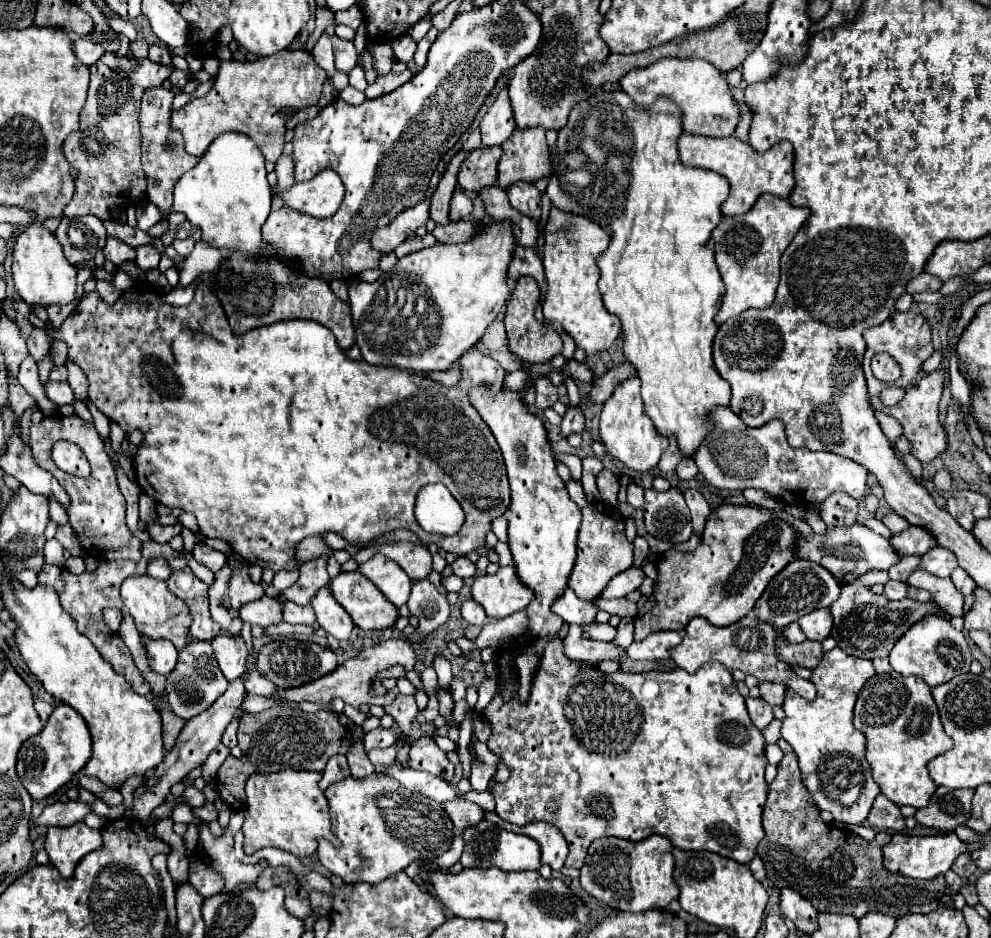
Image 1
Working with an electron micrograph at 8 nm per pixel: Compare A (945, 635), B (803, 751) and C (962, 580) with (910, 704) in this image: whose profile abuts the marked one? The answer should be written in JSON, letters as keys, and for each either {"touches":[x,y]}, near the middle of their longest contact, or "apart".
{"A":{"touches":[913,674]},"B":{"touches":[865,736]},"C":"apart"}

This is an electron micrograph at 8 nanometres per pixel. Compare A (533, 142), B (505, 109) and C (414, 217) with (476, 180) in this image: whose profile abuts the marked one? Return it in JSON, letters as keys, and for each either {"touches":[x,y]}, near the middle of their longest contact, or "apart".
{"A":{"touches":[497,166]},"B":{"touches":[491,146]},"C":"apart"}

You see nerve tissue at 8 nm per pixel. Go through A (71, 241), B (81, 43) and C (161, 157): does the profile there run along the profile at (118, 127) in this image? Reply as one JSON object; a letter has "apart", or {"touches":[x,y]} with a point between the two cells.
{"A":{"touches":[84,214]},"B":{"touches":[97,60]},"C":{"touches":[141,138]}}

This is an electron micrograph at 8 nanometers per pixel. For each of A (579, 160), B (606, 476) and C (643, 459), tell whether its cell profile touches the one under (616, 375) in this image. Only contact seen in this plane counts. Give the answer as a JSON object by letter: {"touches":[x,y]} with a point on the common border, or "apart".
{"A":{"touches":[633,365]},"B":"apart","C":{"touches":[618,385]}}

